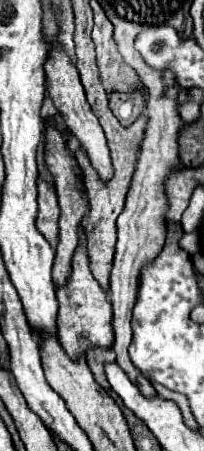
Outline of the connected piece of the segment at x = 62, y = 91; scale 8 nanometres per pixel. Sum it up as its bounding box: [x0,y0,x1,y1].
[45,44,113,182]

